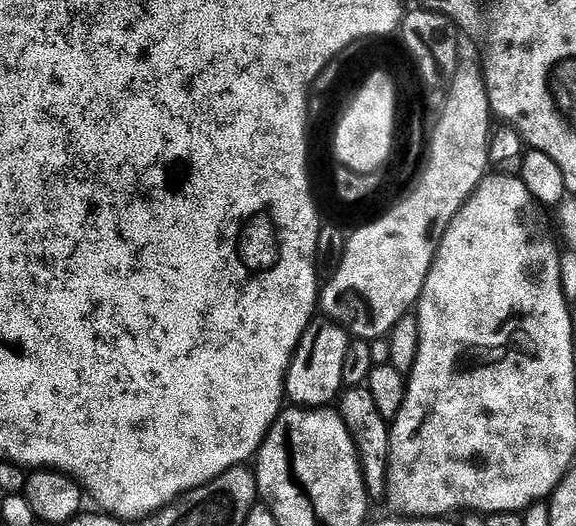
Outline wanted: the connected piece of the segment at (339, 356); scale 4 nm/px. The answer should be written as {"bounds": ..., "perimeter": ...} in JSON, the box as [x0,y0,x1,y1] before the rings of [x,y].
{"bounds":[284,320,350,408],"perimeter":[[[313,320],[300,337],[288,374],[284,377],[287,401],[296,408],[328,408],[339,399],[345,384],[342,366],[345,363],[350,335],[334,322]]]}

